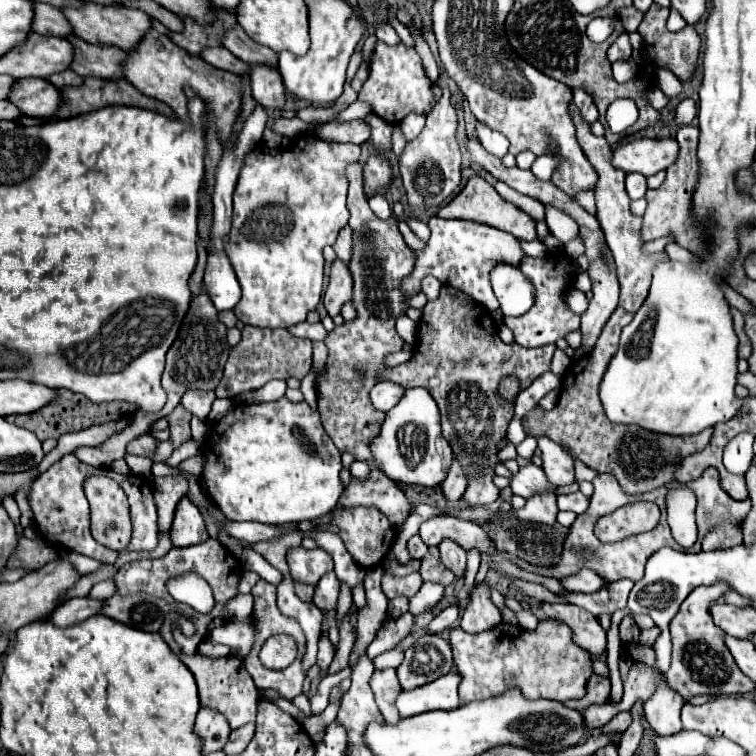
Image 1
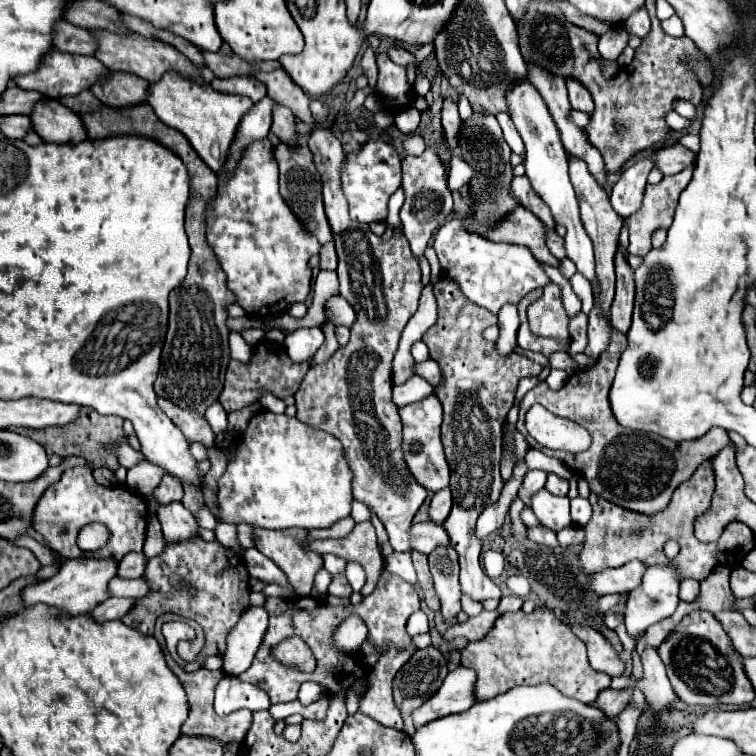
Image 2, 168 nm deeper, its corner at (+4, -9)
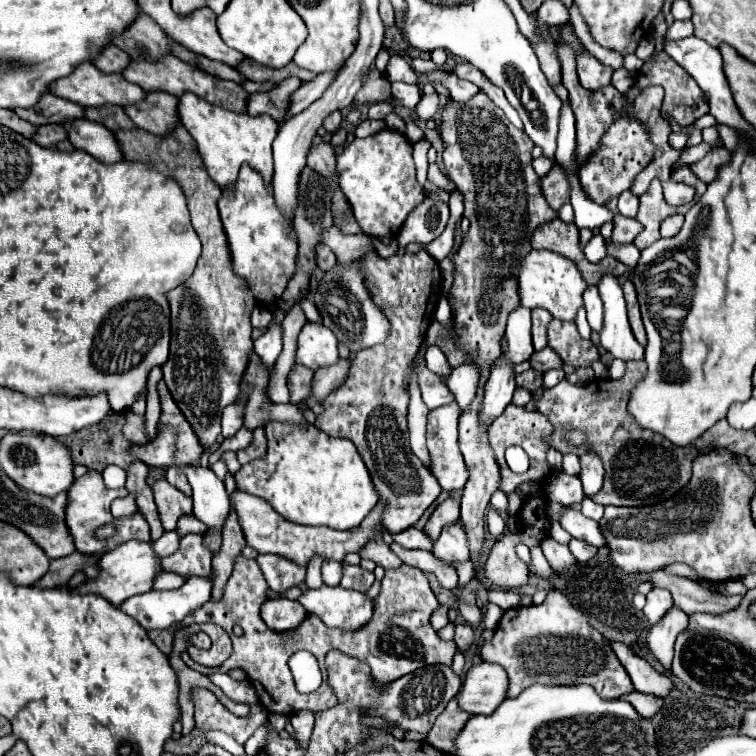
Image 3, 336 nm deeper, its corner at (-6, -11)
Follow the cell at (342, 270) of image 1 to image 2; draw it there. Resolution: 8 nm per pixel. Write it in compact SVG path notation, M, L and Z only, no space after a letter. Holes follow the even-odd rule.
M324 322L322 330L324 330L324 334L326 334L326 342L324 342L324 344L320 346L320 350L314 354L312 366L322 364L322 362L328 362L328 360L336 354L336 350L340 348L340 344L338 344L338 340L336 340L336 336L334 336L334 326L332 326L330 322Z

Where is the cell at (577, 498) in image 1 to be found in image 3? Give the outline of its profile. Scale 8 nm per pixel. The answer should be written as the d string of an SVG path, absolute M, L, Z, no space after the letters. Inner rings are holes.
M586 496L586 498L582 500L582 514L588 516L588 518L592 518L592 520L600 520L602 514L604 514L604 506L596 504L592 498Z

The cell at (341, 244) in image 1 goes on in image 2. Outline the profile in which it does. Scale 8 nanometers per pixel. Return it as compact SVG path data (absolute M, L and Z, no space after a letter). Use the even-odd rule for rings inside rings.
M328 242L320 248L320 270L336 270L336 250L334 242Z

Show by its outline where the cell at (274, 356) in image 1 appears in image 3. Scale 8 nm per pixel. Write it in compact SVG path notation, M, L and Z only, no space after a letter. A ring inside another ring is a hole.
M294 364L288 374L288 390L290 390L290 404L300 404L312 394L312 376L314 372Z

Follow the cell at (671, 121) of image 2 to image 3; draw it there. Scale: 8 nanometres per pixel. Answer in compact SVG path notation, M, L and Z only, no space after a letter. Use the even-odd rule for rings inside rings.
M717 124L715 128L720 132L720 138L724 140L724 148L732 150L732 146L736 146L736 142L738 142L738 132L728 126L722 126L722 124Z

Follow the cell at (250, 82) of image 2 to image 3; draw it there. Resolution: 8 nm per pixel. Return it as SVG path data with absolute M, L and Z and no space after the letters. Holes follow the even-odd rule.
M288 78L282 80L274 90L268 92L258 92L258 94L250 94L248 102L246 102L246 110L250 116L258 116L258 114L270 114L276 122L284 120L286 108L288 108L288 96L300 88L300 80L298 78Z

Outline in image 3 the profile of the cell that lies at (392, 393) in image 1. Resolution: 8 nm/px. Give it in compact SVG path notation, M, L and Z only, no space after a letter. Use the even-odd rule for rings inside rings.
M426 366L420 368L420 372L418 372L418 382L420 382L420 390L422 390L422 400L424 400L424 404L426 404L430 410L434 410L434 408L438 408L438 406L442 406L442 404L454 402L454 396L452 396L452 392L446 388L444 380L442 380L438 374L430 372Z

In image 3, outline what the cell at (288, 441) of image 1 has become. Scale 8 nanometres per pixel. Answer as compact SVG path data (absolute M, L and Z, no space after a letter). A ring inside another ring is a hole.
M270 420L264 430L268 452L244 464L234 474L236 490L264 498L288 522L336 530L360 526L376 506L378 494L356 446L346 438L330 438L312 424L282 424Z

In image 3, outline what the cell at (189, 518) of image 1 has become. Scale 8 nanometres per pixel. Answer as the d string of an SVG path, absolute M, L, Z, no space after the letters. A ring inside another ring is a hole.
M164 476L152 482L152 492L164 530L174 530L184 514L192 514L192 498L170 486Z

